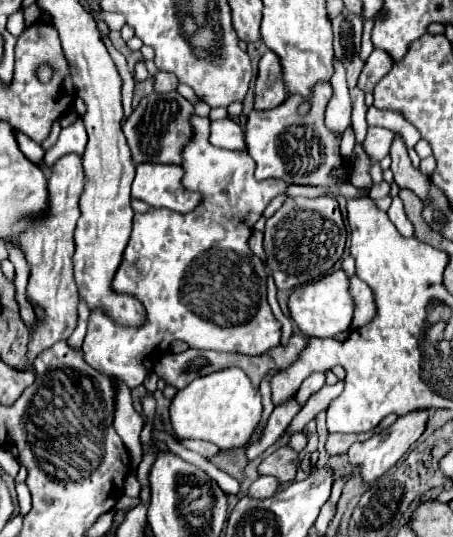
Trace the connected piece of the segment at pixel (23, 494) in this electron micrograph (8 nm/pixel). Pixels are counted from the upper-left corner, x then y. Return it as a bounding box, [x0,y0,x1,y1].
[17,483,31,514]

